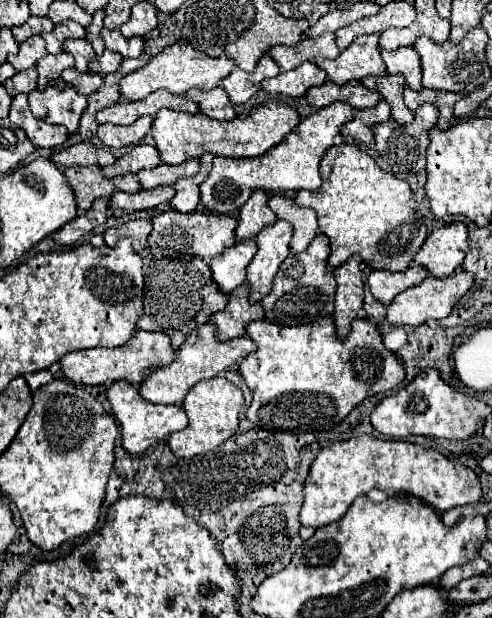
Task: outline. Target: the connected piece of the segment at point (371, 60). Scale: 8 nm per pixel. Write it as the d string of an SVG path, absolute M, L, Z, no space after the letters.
M362 35L356 37L336 59L314 59L314 63L326 71L326 75L336 83L344 85L352 79L360 81L362 77L386 75L386 65L382 63L378 51L380 35Z

